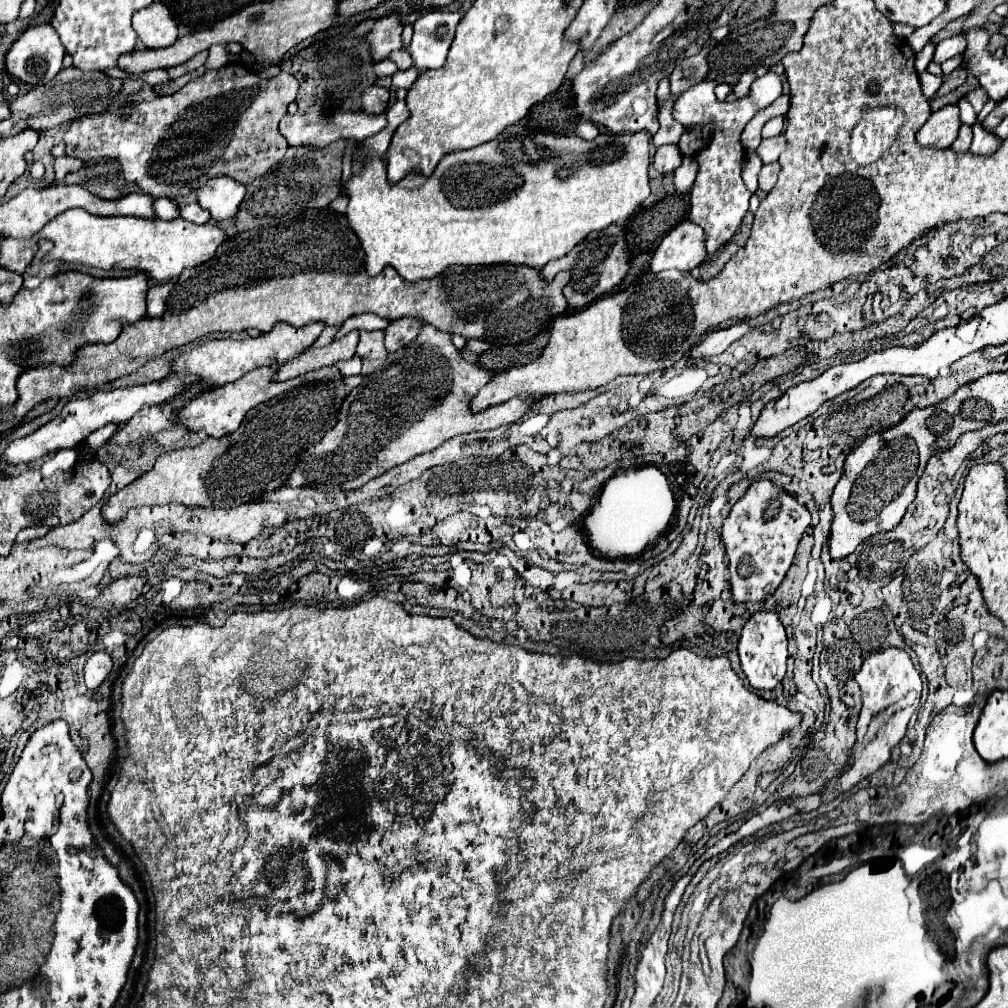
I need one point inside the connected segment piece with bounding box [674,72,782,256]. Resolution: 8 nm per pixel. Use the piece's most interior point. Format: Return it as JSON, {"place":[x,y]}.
{"place":[719,199]}

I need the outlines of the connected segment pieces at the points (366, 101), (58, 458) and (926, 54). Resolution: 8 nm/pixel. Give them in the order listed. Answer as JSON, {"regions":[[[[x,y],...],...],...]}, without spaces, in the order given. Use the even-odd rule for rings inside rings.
{"regions":[[[[372,86],[362,94],[362,110],[368,110],[370,114],[386,112],[388,102],[390,102],[390,90],[382,86]]],[[[74,448],[58,450],[56,456],[48,458],[42,464],[42,474],[44,476],[52,476],[56,470],[68,470],[68,468],[72,468],[74,462],[76,462],[76,450]]],[[[928,42],[918,54],[916,54],[916,70],[922,74],[924,70],[926,70],[926,66],[928,66],[928,62],[932,60],[932,54],[934,54],[934,46]]]]}

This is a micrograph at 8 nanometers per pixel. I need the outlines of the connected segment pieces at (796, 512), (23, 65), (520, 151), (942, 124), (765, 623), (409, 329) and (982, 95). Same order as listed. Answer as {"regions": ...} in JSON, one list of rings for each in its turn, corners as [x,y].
{"regions":[[[[762,478],[746,490],[746,494],[730,508],[730,514],[722,522],[722,542],[728,554],[730,586],[736,602],[758,602],[766,600],[784,580],[796,546],[810,526],[810,512],[798,504],[794,496]]],[[[40,24],[28,28],[10,48],[6,54],[6,68],[12,76],[16,76],[20,82],[38,86],[50,82],[62,68],[62,58],[64,58],[64,46],[56,34],[56,30],[50,24]]],[[[514,124],[510,128],[506,128],[504,132],[500,132],[494,140],[484,142],[476,148],[468,148],[468,150],[452,150],[448,154],[444,154],[444,158],[438,162],[436,170],[432,176],[424,176],[424,174],[408,174],[404,176],[398,184],[388,182],[386,178],[386,160],[384,158],[368,158],[362,166],[362,170],[358,174],[352,174],[346,182],[338,182],[340,194],[348,196],[348,208],[346,208],[346,218],[350,228],[356,232],[356,236],[360,238],[360,246],[366,254],[364,258],[364,266],[366,272],[370,276],[376,276],[382,272],[384,266],[394,266],[398,270],[398,274],[402,278],[406,278],[408,282],[414,280],[422,280],[422,278],[434,278],[438,274],[442,274],[448,266],[470,266],[470,264],[526,264],[532,268],[542,268],[546,266],[550,260],[562,258],[570,252],[570,248],[574,248],[582,238],[586,238],[590,232],[602,230],[604,226],[610,226],[614,222],[620,222],[624,218],[628,218],[636,206],[640,206],[648,196],[650,196],[650,184],[648,184],[648,142],[650,142],[650,134],[644,132],[636,132],[636,134],[600,134],[594,140],[584,140],[578,136],[554,136],[554,134],[544,134],[544,132],[536,132],[530,128],[524,128],[520,124]]],[[[956,104],[944,106],[942,110],[934,112],[928,122],[918,130],[916,140],[922,146],[940,146],[948,148],[958,138],[960,128],[960,108]]],[[[758,610],[742,628],[738,640],[738,654],[742,660],[742,670],[750,680],[750,686],[756,690],[774,690],[784,674],[786,674],[786,658],[788,658],[788,636],[786,628],[780,622],[778,614],[772,610]]],[[[400,318],[390,322],[390,326],[386,328],[386,350],[396,352],[400,346],[406,346],[408,342],[412,342],[420,334],[422,326],[424,326],[424,320],[420,318]]],[[[978,86],[978,88],[974,88],[974,90],[968,90],[968,92],[964,94],[964,98],[974,106],[974,110],[976,110],[976,112],[980,112],[980,110],[982,110],[982,106],[990,100],[990,96],[986,94],[986,90],[984,90],[984,88],[980,88],[980,86]]]]}

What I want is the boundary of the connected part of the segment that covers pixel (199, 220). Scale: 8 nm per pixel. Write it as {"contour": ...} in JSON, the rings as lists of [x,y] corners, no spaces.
{"contour":[[[192,202],[192,204],[186,204],[186,206],[180,206],[180,216],[182,216],[184,220],[196,222],[196,224],[206,224],[206,222],[210,220],[208,210],[200,208],[198,202]]]}

